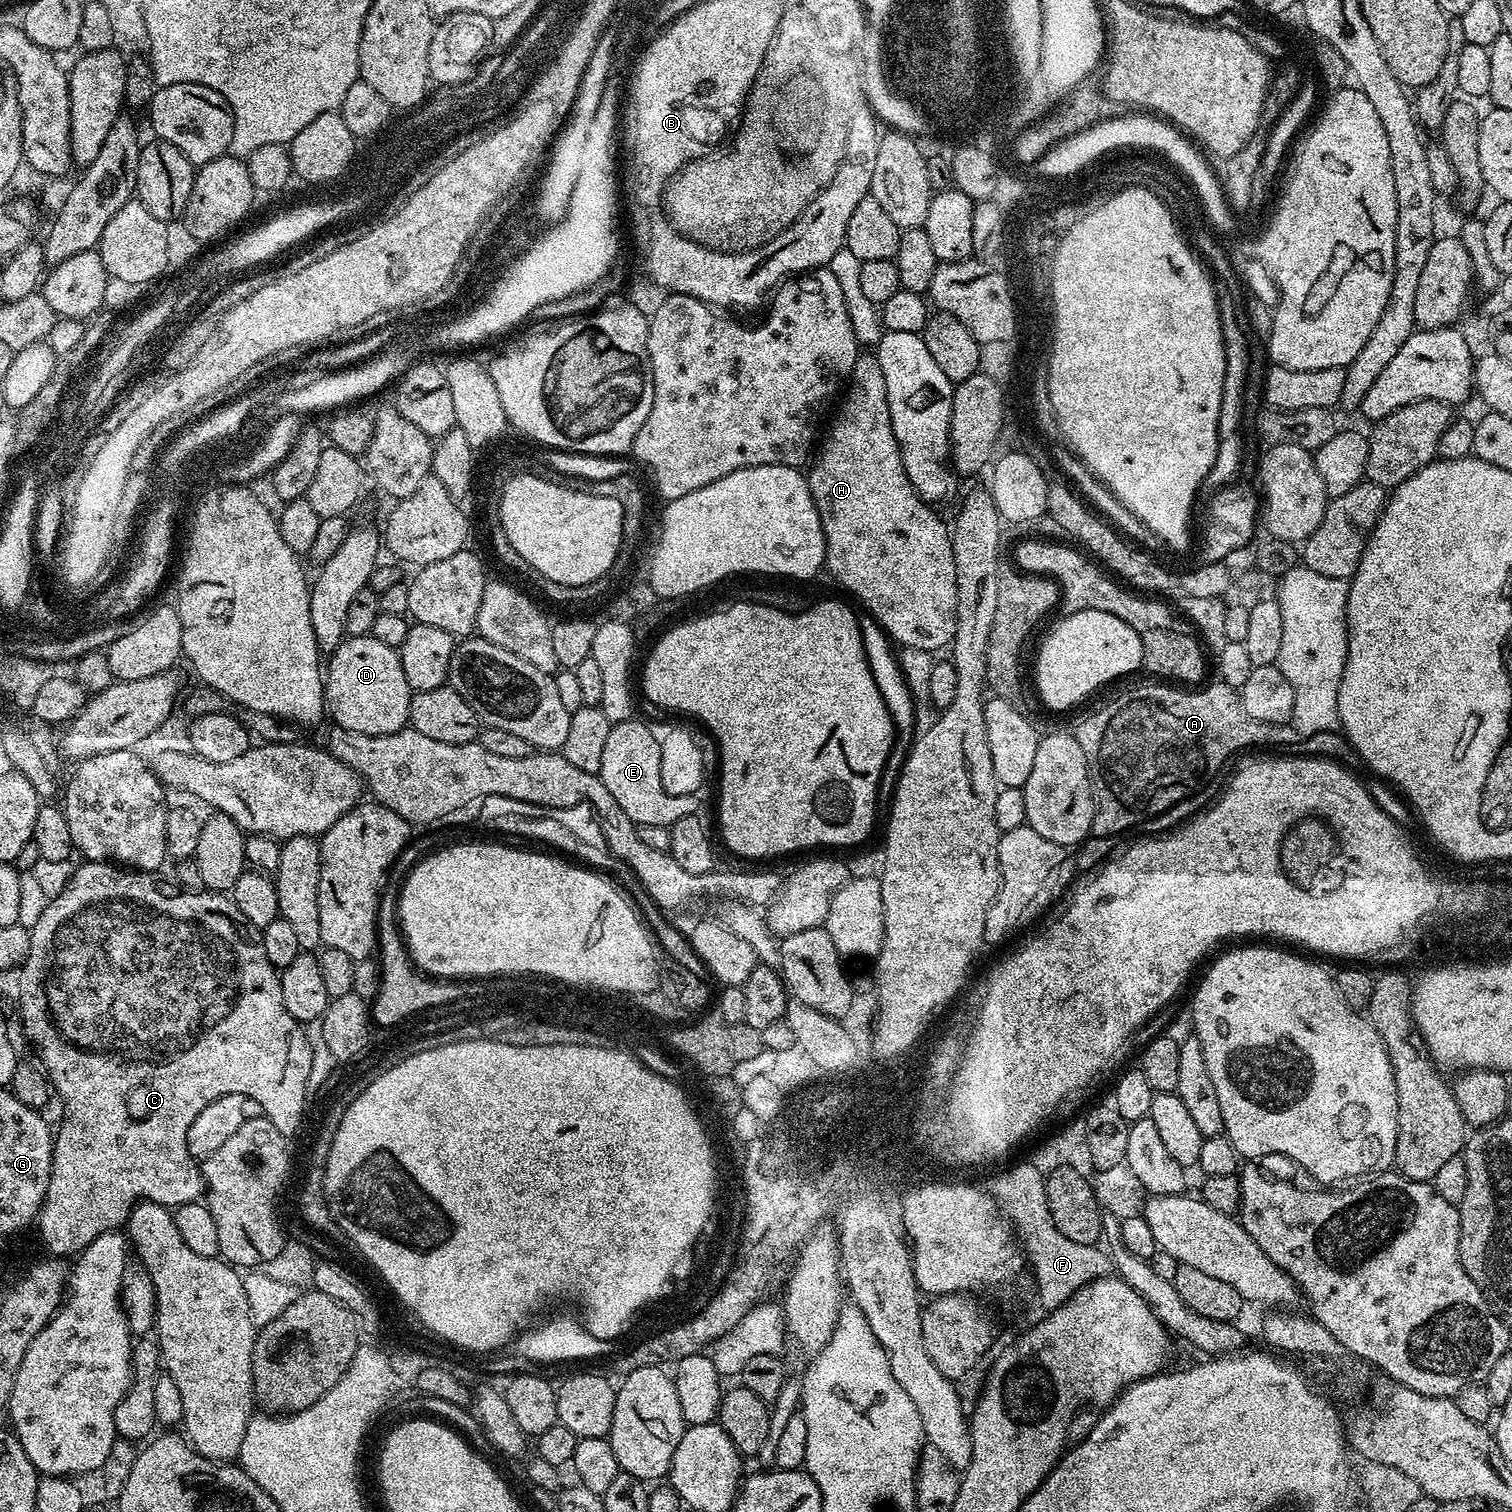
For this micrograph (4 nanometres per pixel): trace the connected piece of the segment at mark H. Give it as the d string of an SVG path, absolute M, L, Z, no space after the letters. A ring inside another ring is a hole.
M875 354L857 359L843 396L844 405L824 440L824 449L815 457L812 472L807 473L808 489L824 531L826 572L869 608L865 609L872 619L900 648L939 653L939 648L947 649L956 637L956 571L949 525L944 525L932 509L935 507L916 493L906 474L894 438L886 378L882 378Z

